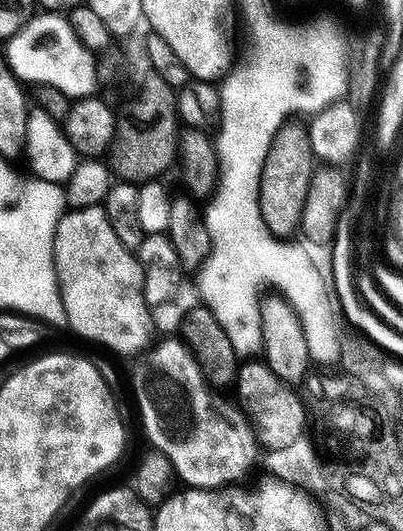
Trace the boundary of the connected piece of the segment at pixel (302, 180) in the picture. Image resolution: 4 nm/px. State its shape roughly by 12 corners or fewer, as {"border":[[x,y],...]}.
{"border":[[304,123],[279,125],[258,207],[271,234],[298,229],[315,171]]}

